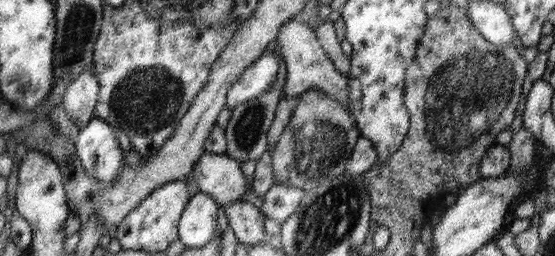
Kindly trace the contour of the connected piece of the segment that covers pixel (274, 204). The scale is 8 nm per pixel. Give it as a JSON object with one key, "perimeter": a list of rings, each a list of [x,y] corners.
{"perimeter":[[[274,184],[263,196],[262,213],[279,223],[285,223],[299,207],[304,190],[298,187]]]}

